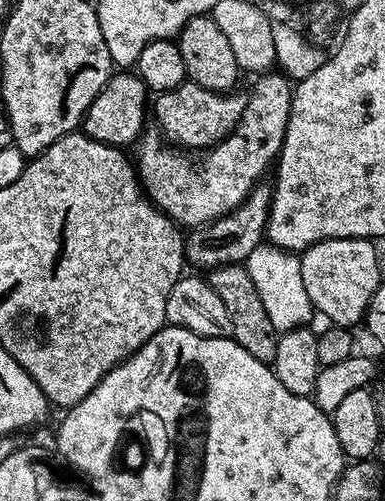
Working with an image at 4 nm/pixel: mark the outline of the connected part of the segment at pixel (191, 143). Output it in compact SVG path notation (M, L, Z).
M188 81L177 89L161 91L154 96L153 119L159 122L158 130L174 146L180 149L206 149L215 146L235 128L246 104L246 94L210 91Z

